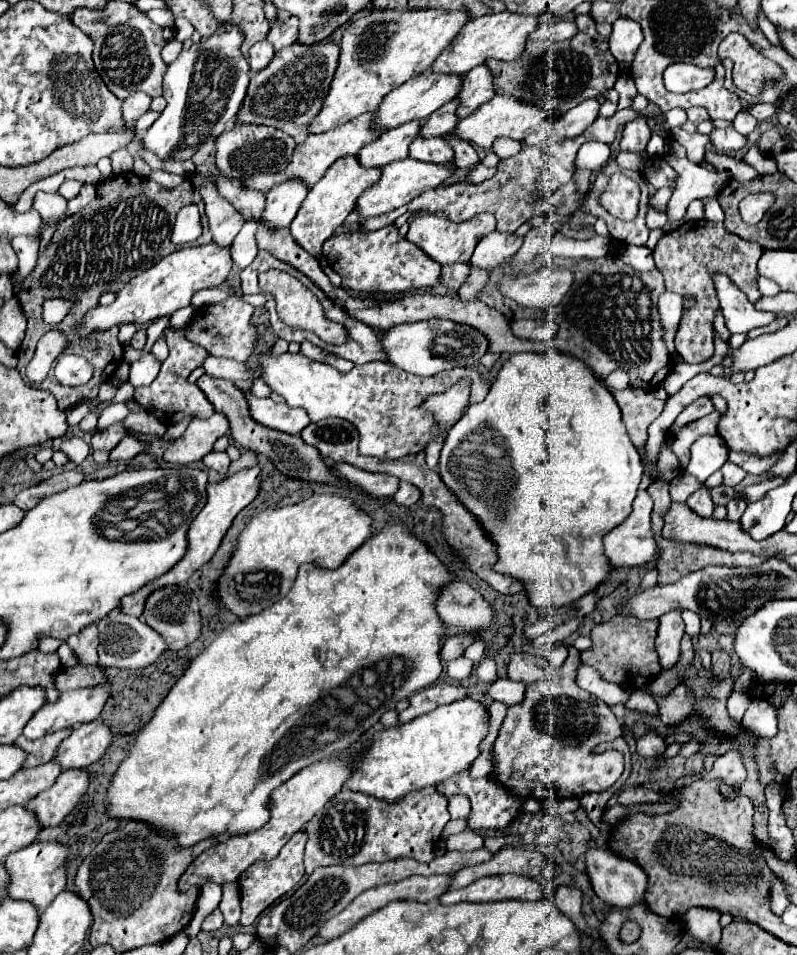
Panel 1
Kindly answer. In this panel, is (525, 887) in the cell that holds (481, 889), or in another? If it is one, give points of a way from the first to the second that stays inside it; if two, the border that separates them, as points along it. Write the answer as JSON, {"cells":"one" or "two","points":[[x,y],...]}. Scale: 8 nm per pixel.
{"cells":"one","points":[[485,896],[503,893]]}

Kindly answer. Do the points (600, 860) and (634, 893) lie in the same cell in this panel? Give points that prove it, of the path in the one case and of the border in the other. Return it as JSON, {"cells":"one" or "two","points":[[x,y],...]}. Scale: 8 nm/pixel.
{"cells":"one","points":[[614,880]]}

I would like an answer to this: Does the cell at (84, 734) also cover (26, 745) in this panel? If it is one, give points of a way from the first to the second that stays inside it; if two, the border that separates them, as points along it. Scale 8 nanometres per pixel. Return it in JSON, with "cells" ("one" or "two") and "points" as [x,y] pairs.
{"cells":"two","points":[[54,759],[56,752],[60,747],[60,744],[72,733],[73,727]]}

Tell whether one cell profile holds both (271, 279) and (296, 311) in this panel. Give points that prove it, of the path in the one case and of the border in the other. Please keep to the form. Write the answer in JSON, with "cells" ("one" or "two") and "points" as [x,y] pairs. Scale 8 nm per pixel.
{"cells":"one","points":[[285,301]]}

